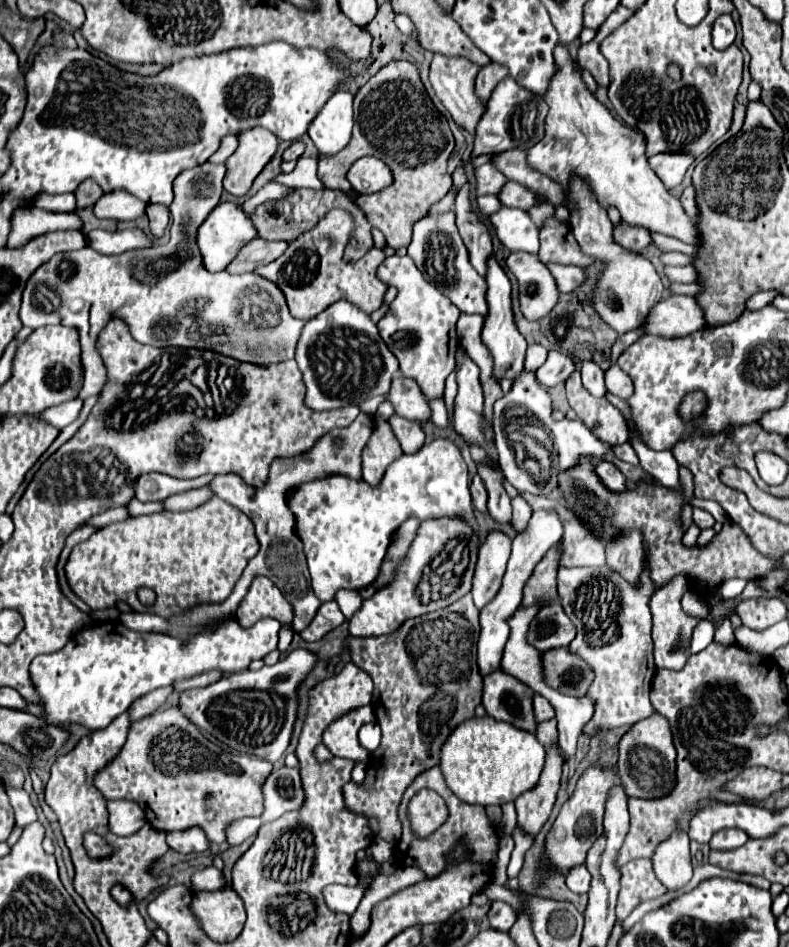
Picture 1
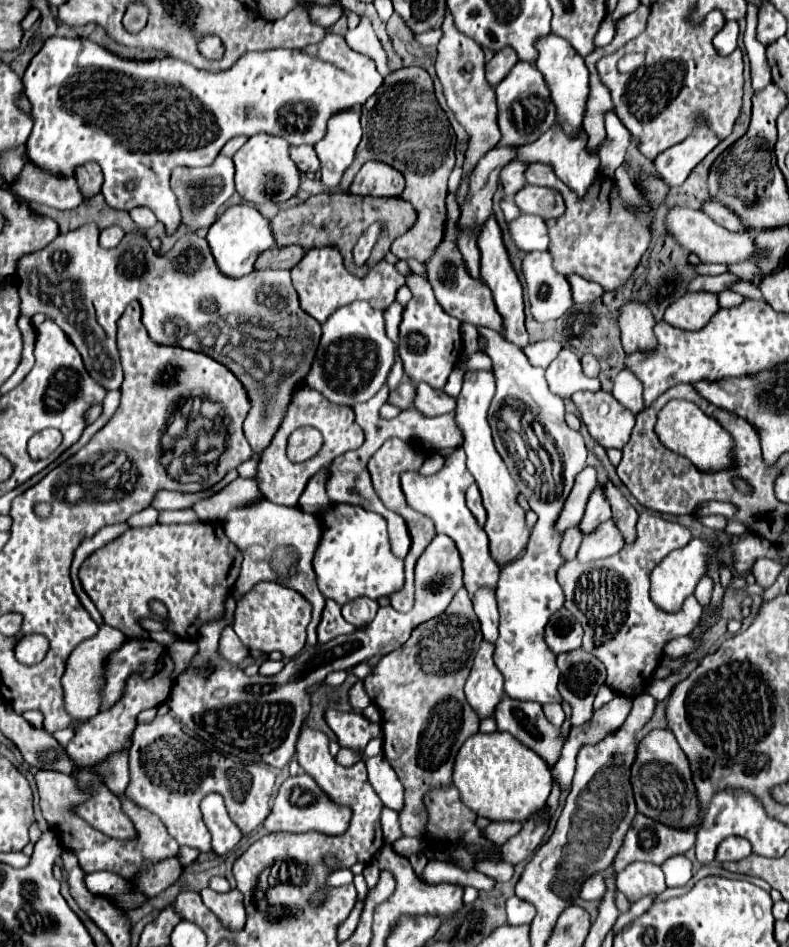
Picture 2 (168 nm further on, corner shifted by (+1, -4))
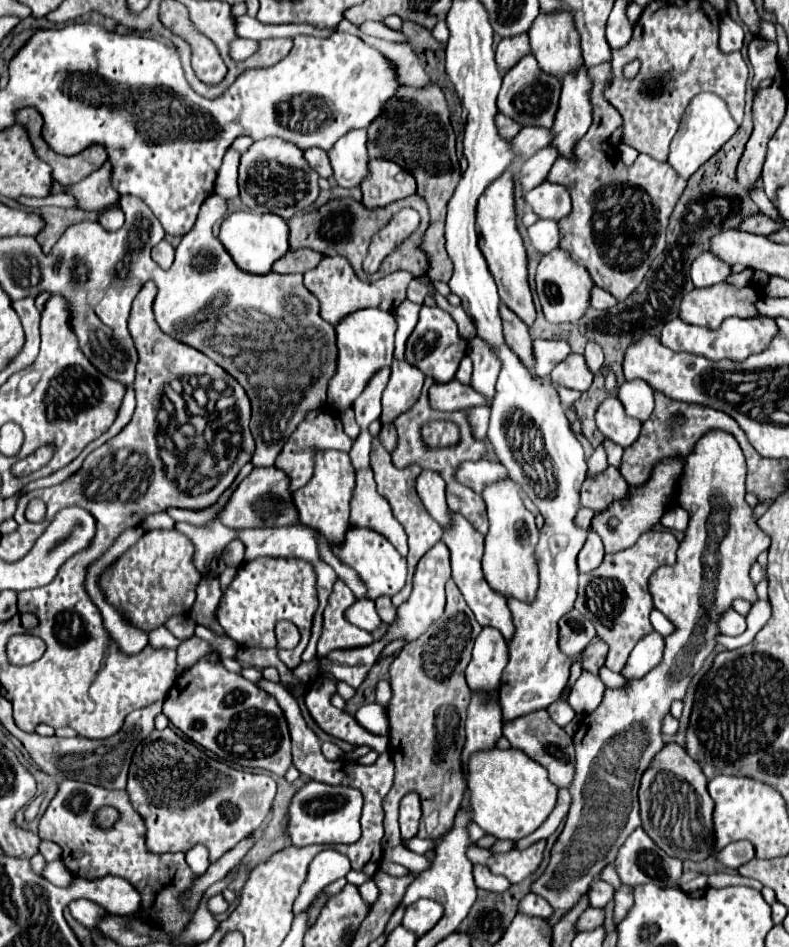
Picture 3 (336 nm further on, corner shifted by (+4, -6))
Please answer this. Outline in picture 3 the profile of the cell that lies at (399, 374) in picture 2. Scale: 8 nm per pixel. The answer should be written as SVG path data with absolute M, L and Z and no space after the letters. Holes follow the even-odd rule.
M405 301L397 307L395 311L395 319L397 319L397 335L395 335L395 359L403 359L403 353L405 353L405 341L407 337L411 335L413 327L417 325L417 319L419 319L419 311L421 311L421 305L417 303L411 303L411 301Z

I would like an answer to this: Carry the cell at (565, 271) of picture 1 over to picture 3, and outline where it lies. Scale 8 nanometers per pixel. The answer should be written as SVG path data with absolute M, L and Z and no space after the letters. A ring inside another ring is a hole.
M593 287L593 293L591 293L591 307L595 309L609 309L609 307L615 307L619 301L609 295L609 291L601 289L601 287Z

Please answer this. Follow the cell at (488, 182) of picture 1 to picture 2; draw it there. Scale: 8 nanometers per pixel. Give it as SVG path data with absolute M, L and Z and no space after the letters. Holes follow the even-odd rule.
M512 161L504 167L504 171L500 171L500 185L504 187L504 193L508 199L512 199L526 183L524 183L524 169L528 163L518 163Z

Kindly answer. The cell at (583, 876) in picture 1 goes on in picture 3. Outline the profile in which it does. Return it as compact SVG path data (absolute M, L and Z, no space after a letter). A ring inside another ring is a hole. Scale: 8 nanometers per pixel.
M601 879L593 881L593 883L591 883L591 889L589 889L589 893L587 893L591 907L605 907L605 905L613 899L613 893L611 893L611 891L615 891L615 889L611 889L609 883L605 883L605 881L601 881Z

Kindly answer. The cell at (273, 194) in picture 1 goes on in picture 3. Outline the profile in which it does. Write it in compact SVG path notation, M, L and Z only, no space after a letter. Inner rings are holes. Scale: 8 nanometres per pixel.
M355 129L341 137L329 151L335 179L341 187L359 187L369 175L367 131Z

